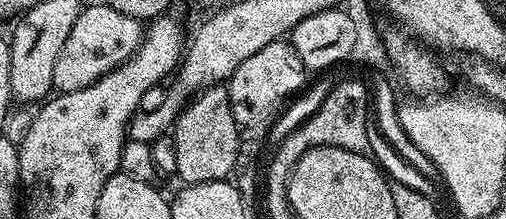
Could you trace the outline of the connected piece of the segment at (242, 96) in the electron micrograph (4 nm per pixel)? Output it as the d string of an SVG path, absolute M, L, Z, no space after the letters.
M281 40L266 44L266 48L261 48L260 51L254 52L254 56L242 60L242 64L234 68L232 77L226 83L236 125L247 128L247 126L256 126L267 118L267 122L275 119L285 103L305 89L308 77L310 78L309 71L302 64L291 41Z

